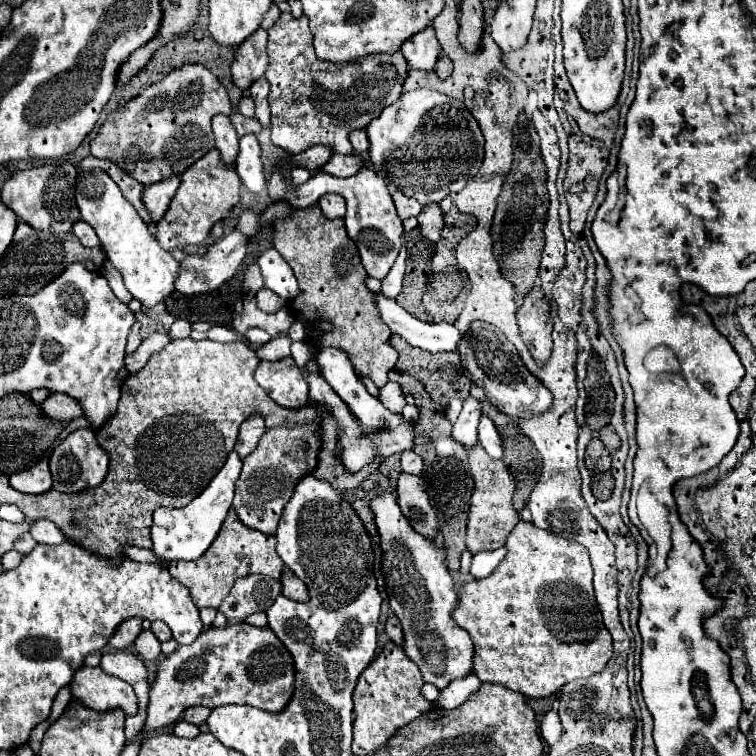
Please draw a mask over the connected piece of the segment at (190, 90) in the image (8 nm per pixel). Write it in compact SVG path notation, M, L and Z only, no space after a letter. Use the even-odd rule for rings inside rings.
M186 63L110 113L98 135L90 141L90 153L116 163L142 185L180 177L206 151L214 149L210 119L216 113L232 113L228 91L204 65Z

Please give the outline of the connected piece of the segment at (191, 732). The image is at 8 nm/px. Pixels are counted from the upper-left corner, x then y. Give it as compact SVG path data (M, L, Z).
M178 721L176 725L174 725L174 735L178 735L178 737L196 737L200 731L198 731L198 727L196 725L192 725L192 723L186 723L186 721Z

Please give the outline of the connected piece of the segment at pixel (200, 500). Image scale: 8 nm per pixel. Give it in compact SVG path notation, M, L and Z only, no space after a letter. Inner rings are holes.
M236 451L230 453L226 459L224 467L218 471L218 475L212 479L212 483L186 507L182 509L170 509L170 507L160 507L154 511L154 525L152 525L152 543L154 543L154 553L160 555L162 559L176 561L194 561L198 559L216 539L228 509L232 507L232 497L234 497L234 483L240 475L242 469L242 459L238 457Z

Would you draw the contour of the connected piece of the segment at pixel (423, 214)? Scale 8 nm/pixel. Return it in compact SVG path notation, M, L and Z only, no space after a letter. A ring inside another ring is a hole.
M438 203L424 205L418 215L418 223L420 223L420 231L426 239L430 239L432 243L440 241L440 233L444 227L444 213Z

